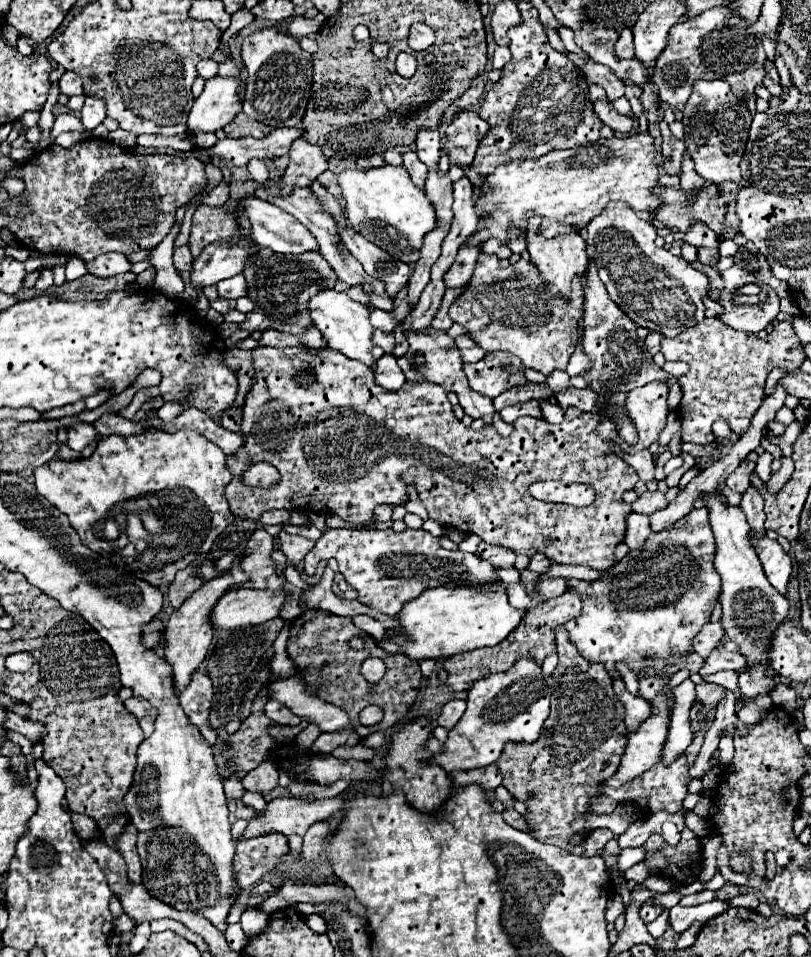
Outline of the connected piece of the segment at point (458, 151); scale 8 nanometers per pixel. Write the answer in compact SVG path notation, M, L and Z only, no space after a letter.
M460 111L460 115L448 125L448 143L444 151L456 165L468 167L476 155L480 139L488 133L490 125L474 111Z

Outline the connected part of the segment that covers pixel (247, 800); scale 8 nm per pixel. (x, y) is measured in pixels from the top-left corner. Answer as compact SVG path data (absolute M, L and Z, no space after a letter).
M244 793L244 805L250 805L254 807L254 811L264 811L266 809L266 797L260 795L260 793Z

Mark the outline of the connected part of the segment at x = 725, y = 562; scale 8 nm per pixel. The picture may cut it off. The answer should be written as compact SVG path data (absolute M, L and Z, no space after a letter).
M720 491L704 493L700 495L706 501L706 507L710 511L710 525L716 537L716 557L714 565L722 577L722 627L726 631L724 637L738 643L740 653L750 661L750 669L756 665L766 665L768 675L776 677L778 673L770 667L768 661L768 645L772 639L772 633L778 629L780 623L786 621L788 615L788 601L784 595L780 595L766 579L758 555L754 549L750 549L750 525L746 521L746 515L740 507L730 507L726 499L722 499Z

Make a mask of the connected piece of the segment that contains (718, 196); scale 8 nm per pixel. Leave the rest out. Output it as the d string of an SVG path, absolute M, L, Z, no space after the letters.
M724 181L718 185L706 185L702 189L696 189L692 193L684 193L672 187L656 187L656 195L662 197L662 205L656 209L656 217L664 221L670 229L686 233L696 221L708 225L718 239L734 239L740 233L740 219L736 217L736 195L738 195L738 185L732 181Z

